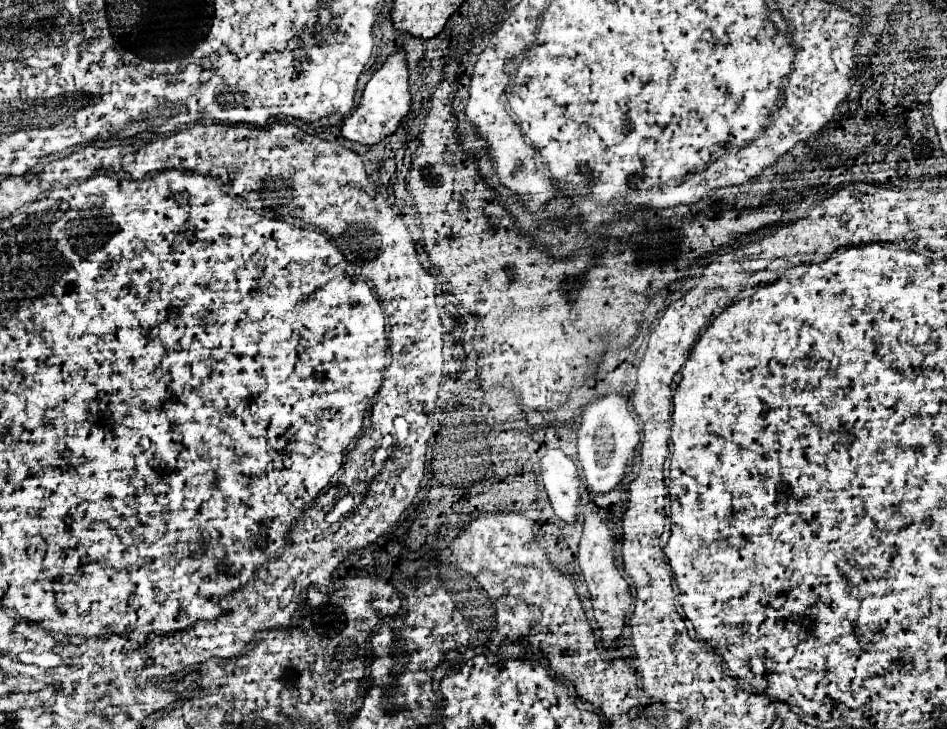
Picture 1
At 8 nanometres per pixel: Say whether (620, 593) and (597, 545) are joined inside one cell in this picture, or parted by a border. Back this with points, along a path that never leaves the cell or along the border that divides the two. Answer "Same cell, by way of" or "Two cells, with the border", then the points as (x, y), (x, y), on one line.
Same cell, by way of (609, 570)

